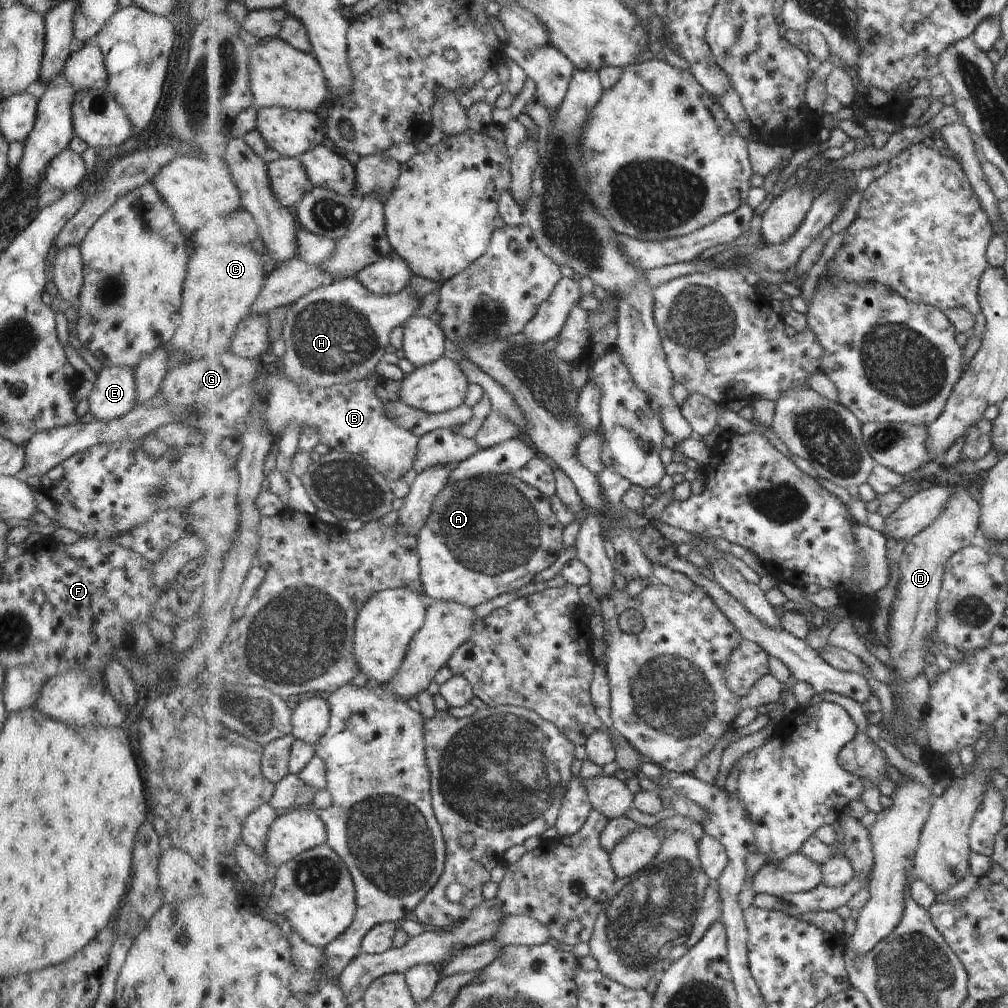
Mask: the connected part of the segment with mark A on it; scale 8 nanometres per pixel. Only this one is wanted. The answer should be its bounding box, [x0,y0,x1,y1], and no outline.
[417,474,565,608]

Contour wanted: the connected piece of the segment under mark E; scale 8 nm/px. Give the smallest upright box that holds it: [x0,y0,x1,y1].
[86,365,135,422]

